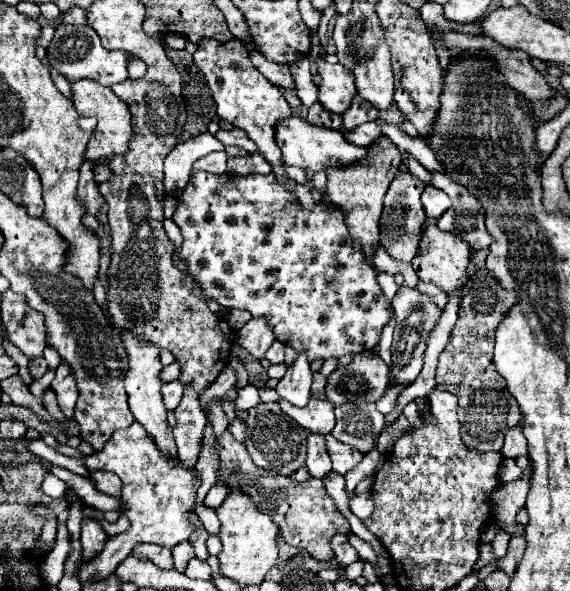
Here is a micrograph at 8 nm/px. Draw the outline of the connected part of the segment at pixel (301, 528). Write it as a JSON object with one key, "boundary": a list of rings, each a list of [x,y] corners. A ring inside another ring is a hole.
{"boundary":[[[230,432],[218,438],[218,452],[220,452],[218,476],[230,484],[230,490],[246,492],[262,512],[272,514],[276,524],[280,526],[284,540],[290,546],[304,548],[312,558],[322,560],[322,562],[330,562],[334,558],[330,540],[336,534],[350,532],[350,522],[338,510],[334,500],[328,496],[322,480],[310,478],[306,482],[296,482],[292,476],[278,476],[276,472],[262,472],[262,468],[258,468],[250,460],[246,446],[236,442]]]}

